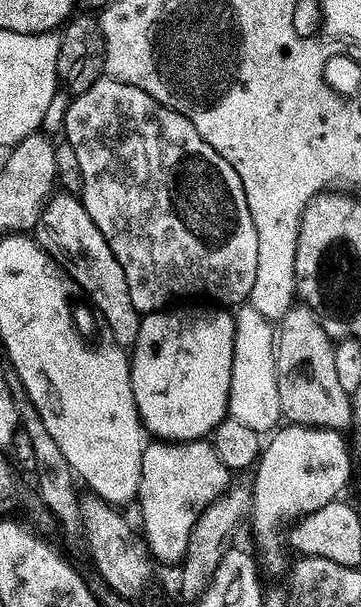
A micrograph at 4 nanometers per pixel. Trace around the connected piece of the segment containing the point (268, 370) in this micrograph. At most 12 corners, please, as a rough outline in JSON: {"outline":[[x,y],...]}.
{"outline":[[237,308],[228,411],[264,435],[281,424],[277,330]]}

